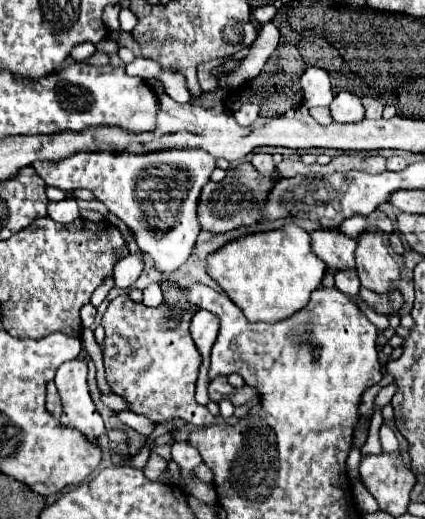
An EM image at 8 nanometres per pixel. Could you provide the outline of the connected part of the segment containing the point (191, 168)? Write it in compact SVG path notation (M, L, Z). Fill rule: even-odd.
M168 149L144 157L128 153L82 152L58 163L36 163L34 169L50 187L62 191L90 189L112 215L134 231L140 251L152 259L154 267L170 275L188 261L194 249L200 233L200 225L196 225L196 197L216 169L216 159L200 149Z

